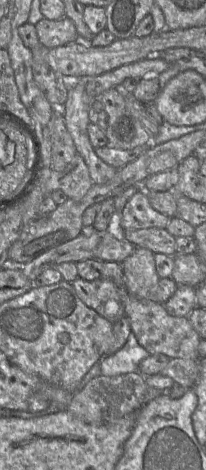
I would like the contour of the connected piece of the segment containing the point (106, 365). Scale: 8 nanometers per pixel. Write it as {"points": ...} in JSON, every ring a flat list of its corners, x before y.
{"points":[[131,332,126,344,120,350,101,359,101,375,116,376,138,372,140,362,149,355,148,351,138,343,134,333]]}

